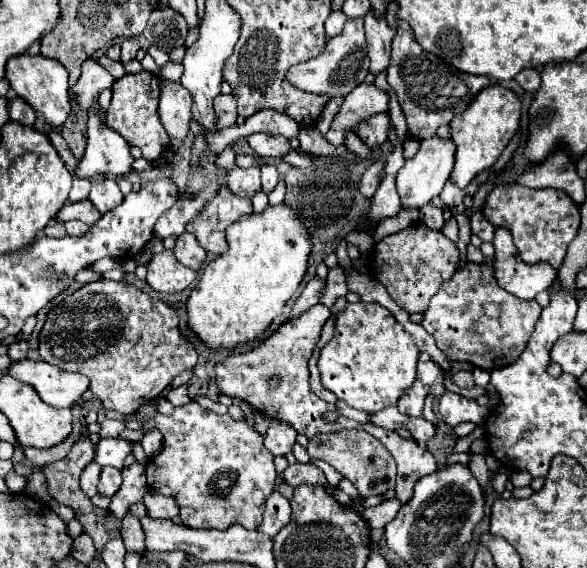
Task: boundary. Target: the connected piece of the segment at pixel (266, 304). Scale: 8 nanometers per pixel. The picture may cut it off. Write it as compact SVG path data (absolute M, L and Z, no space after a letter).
M269 204L261 214L251 214L231 224L225 230L225 234L229 244L227 252L219 254L213 262L205 266L197 288L191 292L187 300L189 328L209 348L235 348L239 344L255 340L283 312L285 302L299 288L307 272L307 260L311 254L309 230L301 224L297 212L287 204Z

